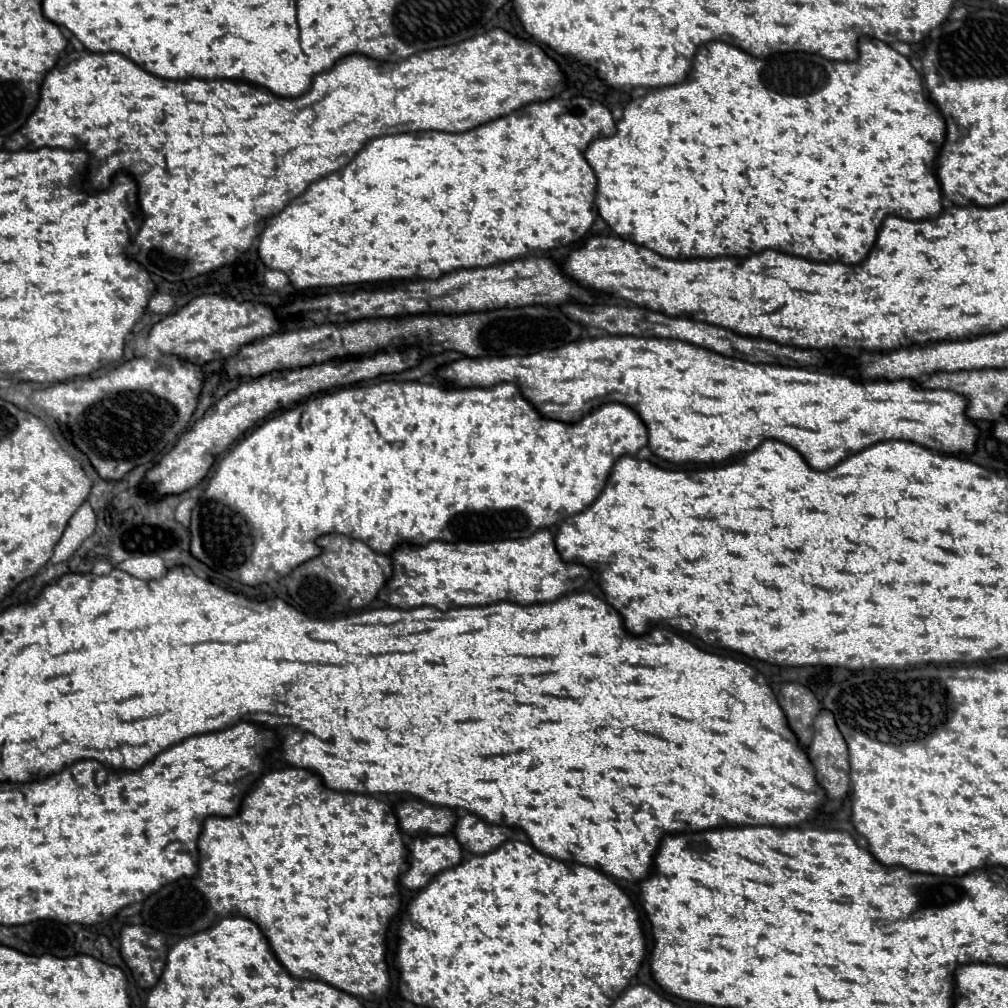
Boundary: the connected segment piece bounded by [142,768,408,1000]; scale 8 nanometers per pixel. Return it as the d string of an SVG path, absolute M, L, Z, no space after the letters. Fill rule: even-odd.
M282 768L282 770L272 770L264 774L252 788L250 794L244 798L238 816L230 818L220 818L220 816L210 816L204 822L202 836L198 840L198 852L200 852L200 870L196 878L200 878L202 892L206 896L200 896L200 890L196 888L196 878L184 878L178 884L162 888L158 894L152 894L146 898L142 918L144 924L148 922L156 930L164 930L168 936L190 936L200 930L206 930L214 924L218 924L222 918L228 916L244 916L252 922L256 922L264 936L268 936L270 946L280 960L280 964L296 978L310 978L310 980L322 980L342 992L348 992L352 996L372 1000L372 998L382 998L390 990L390 976L388 976L388 964L386 964L386 932L390 926L390 920L400 908L400 876L408 870L408 848L402 840L402 832L398 828L398 818L392 810L392 806L364 794L354 794L354 792L336 792L330 790L328 786L322 784L322 778L310 770L304 768Z

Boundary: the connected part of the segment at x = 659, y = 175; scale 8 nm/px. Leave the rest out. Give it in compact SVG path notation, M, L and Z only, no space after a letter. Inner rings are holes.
M862 36L860 38L860 54L854 62L834 62L834 60L824 60L816 54L806 54L806 52L790 52L790 54L774 54L768 58L754 58L750 54L746 54L744 50L726 44L726 42L706 42L698 48L696 56L694 56L694 64L690 74L686 76L686 82L674 84L674 86L664 86L664 88L654 88L650 90L646 96L632 100L626 108L624 108L624 116L622 120L616 124L616 134L614 136L604 136L604 138L596 138L592 140L592 144L586 148L584 156L588 160L588 164L592 166L596 178L598 178L598 186L596 186L596 208L598 214L604 218L604 222L624 240L632 240L634 244L646 246L654 252L658 252L660 256L666 258L674 258L674 260L682 260L682 258L716 258L716 256L748 256L748 254L756 254L762 250L778 250L784 254L792 254L792 256L800 256L806 260L814 260L814 262L844 262L844 264L860 264L870 248L876 242L878 236L878 228L882 224L882 220L890 214L906 218L906 220L930 220L940 216L942 212L942 192L940 192L940 184L938 178L934 174L934 160L938 156L940 144L944 142L944 118L940 116L938 108L926 98L924 94L924 86L922 86L922 78L920 74L912 68L912 64L908 62L908 58L904 58L900 52L896 52L894 48L890 48L886 42L870 38L870 36Z

